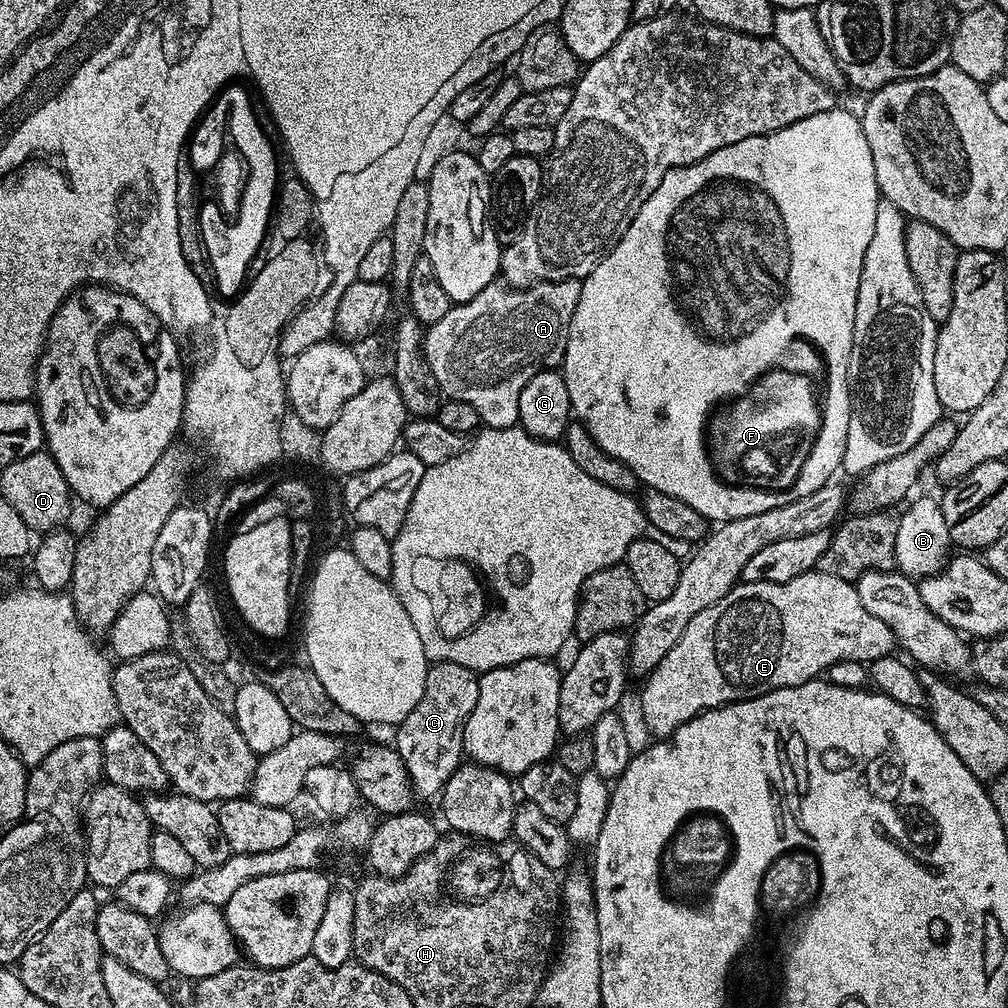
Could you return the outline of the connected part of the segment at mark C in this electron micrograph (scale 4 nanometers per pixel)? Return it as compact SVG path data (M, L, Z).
M435 662L426 674L426 686L422 690L422 698L418 698L418 706L406 714L406 718L395 729L396 741L394 747L406 766L408 776L412 780L412 790L417 797L439 797L444 790L444 784L454 774L462 763L464 756L464 727L466 718L470 718L470 710L478 703L480 676L466 670L466 666L458 666L458 662Z

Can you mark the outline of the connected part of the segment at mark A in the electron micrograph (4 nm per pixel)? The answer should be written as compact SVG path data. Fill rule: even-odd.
M555 280L529 288L509 288L503 282L488 284L476 297L464 304L453 303L452 309L426 328L424 352L437 379L437 386L447 399L467 402L478 410L485 428L515 428L520 423L518 398L526 382L547 368L559 369L564 362L570 322L582 294L578 280Z

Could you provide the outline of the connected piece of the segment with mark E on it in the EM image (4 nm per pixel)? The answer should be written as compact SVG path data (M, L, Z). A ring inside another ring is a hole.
M813 570L798 578L790 578L790 582L785 584L766 582L765 580L762 582L737 582L725 596L718 598L718 602L714 602L714 606L706 606L706 610L702 610L702 614L694 614L694 618L690 618L686 630L682 630L682 638L678 638L678 642L674 642L670 654L666 654L666 658L662 658L662 662L658 662L656 669L643 681L644 689L640 692L640 712L644 715L645 726L656 735L653 737L667 738L673 736L682 725L693 720L700 712L709 712L711 708L720 708L723 704L732 704L736 700L749 700L774 690L802 686L806 682L817 679L821 674L827 673L828 668L834 666L834 662L857 660L871 665L873 660L893 655L897 648L894 630L890 630L890 626L886 626L886 622L874 618L874 614L870 614L870 610L866 610L866 606L862 606L862 598L858 598L858 590L853 581L834 578L834 574L822 574L818 570Z

